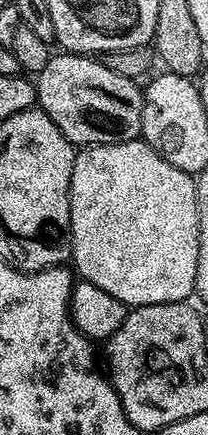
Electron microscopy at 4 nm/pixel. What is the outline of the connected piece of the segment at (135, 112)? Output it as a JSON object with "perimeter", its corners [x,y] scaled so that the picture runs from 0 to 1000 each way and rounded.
{"perimeter":[[[269,120],[163,179],[168,230],[255,283],[365,338],[538,333],[678,315],[688,205],[601,172],[524,163],[490,138],[438,126]]]}

